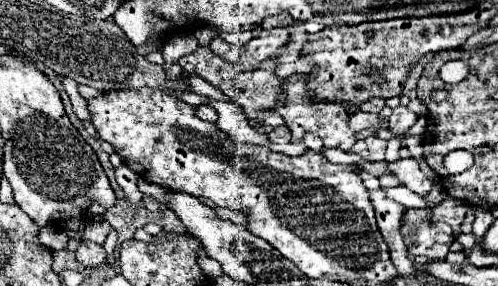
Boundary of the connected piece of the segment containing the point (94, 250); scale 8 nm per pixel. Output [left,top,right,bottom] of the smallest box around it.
[75,241,105,267]

